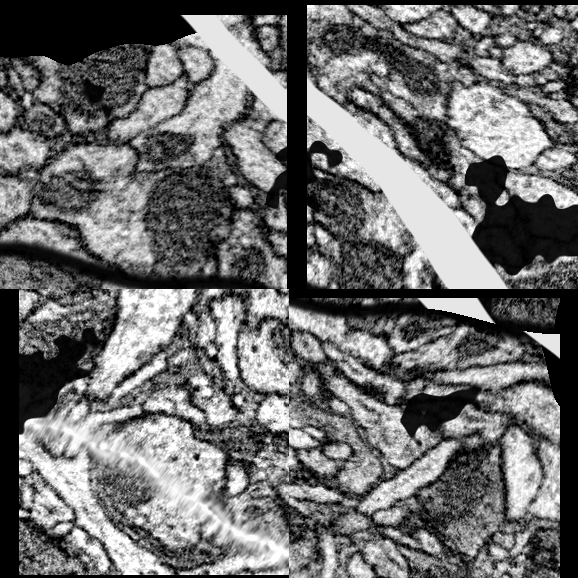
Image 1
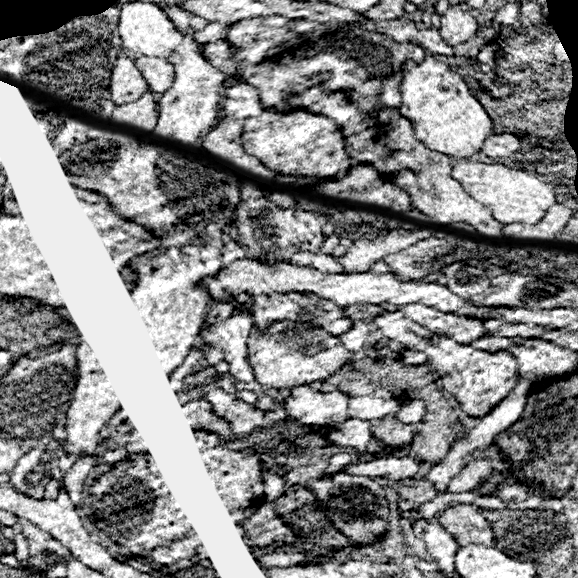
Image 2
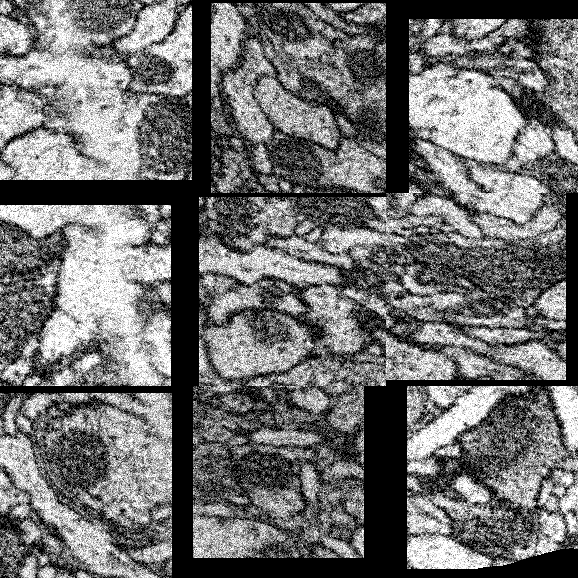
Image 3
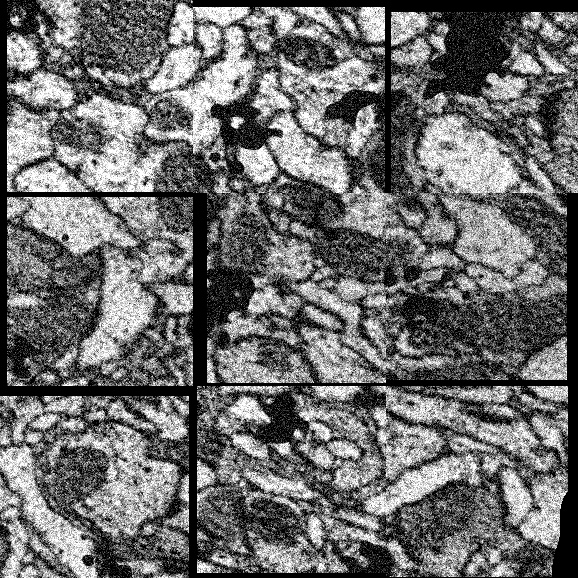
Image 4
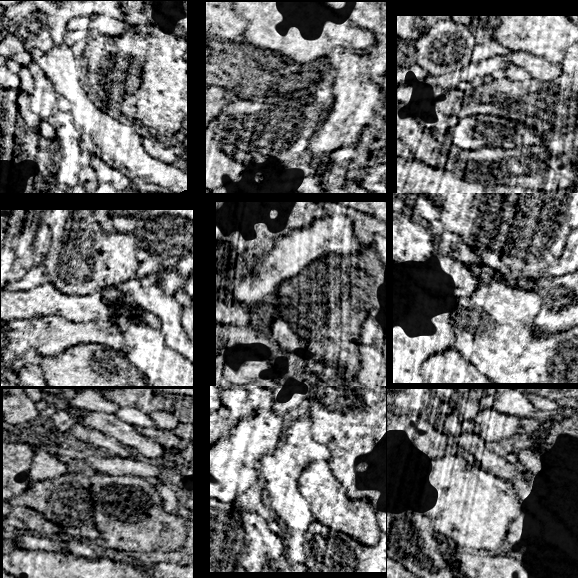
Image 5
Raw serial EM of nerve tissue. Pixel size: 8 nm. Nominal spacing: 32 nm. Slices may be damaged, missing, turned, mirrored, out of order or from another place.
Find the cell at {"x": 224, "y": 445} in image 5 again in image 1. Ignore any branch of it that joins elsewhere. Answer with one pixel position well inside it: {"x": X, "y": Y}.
{"x": 185, "y": 141}

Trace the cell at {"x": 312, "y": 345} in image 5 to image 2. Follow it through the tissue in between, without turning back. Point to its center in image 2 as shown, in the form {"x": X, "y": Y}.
{"x": 553, "y": 441}

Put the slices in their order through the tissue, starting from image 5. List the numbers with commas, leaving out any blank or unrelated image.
5, 4, 3, 1, 2

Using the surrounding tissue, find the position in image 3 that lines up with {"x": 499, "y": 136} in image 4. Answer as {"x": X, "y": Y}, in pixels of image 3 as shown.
{"x": 488, "y": 72}

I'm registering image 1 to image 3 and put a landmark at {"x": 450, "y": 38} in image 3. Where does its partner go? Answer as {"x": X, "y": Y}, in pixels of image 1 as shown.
{"x": 500, "y": 66}

